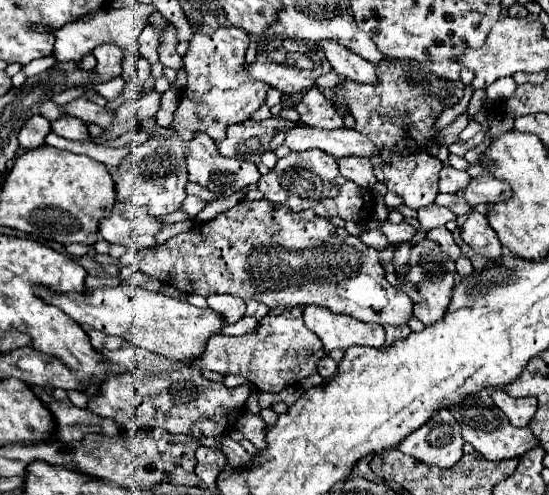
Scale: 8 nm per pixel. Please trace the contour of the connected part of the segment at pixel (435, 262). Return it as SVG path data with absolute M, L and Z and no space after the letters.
M429 238L419 240L413 248L411 248L411 276L407 276L407 280L411 280L413 284L419 286L419 296L421 302L415 304L415 318L419 318L425 326L431 326L439 320L443 320L447 306L451 302L451 292L453 292L453 278L455 278L455 264L453 260L441 250L441 246Z

